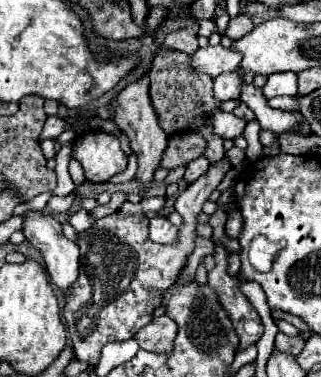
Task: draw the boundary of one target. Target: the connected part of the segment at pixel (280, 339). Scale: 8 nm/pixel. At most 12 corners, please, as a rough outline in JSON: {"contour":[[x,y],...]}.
{"contour":[[277,333],[273,353],[291,353],[303,349],[303,337]]}

